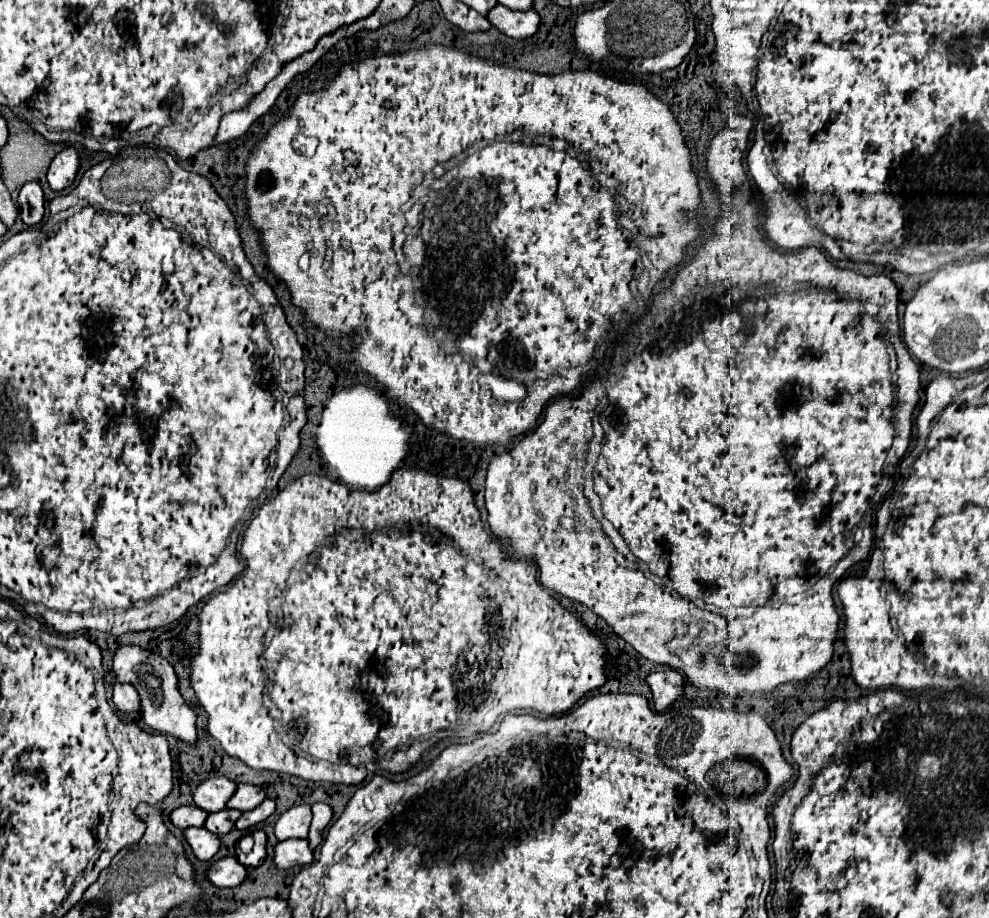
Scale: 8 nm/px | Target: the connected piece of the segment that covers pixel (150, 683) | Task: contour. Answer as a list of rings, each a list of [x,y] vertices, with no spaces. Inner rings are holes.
[[[118,646],[112,656],[112,666],[114,666],[114,674],[118,682],[132,684],[138,690],[142,698],[142,718],[146,726],[150,726],[152,730],[160,734],[172,734],[190,744],[196,740],[196,714],[184,702],[178,690],[176,672],[168,660],[140,646]]]

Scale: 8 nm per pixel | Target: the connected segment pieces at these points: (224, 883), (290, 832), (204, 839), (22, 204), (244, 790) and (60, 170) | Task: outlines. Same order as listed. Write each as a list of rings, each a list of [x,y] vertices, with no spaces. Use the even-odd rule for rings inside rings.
[[[226,856],[226,858],[218,860],[216,864],[210,866],[210,870],[206,874],[208,874],[210,882],[220,888],[240,886],[244,882],[244,878],[248,876],[246,868],[238,862],[236,856]]]
[[[296,804],[280,816],[280,820],[274,826],[274,834],[278,840],[306,838],[308,828],[310,828],[310,820],[312,820],[310,806],[308,804]]]
[[[188,828],[184,830],[184,838],[198,860],[210,860],[220,850],[220,836],[208,832],[206,828]]]
[[[26,182],[18,196],[20,218],[26,226],[38,224],[44,216],[44,192],[38,182]]]
[[[238,784],[236,796],[228,802],[228,808],[238,808],[242,812],[256,808],[256,804],[260,804],[266,798],[266,792],[262,790],[262,786],[256,784]]]
[[[64,148],[62,152],[58,152],[48,168],[48,184],[52,190],[64,190],[68,188],[76,174],[78,174],[78,166],[80,166],[80,158],[76,148]]]

